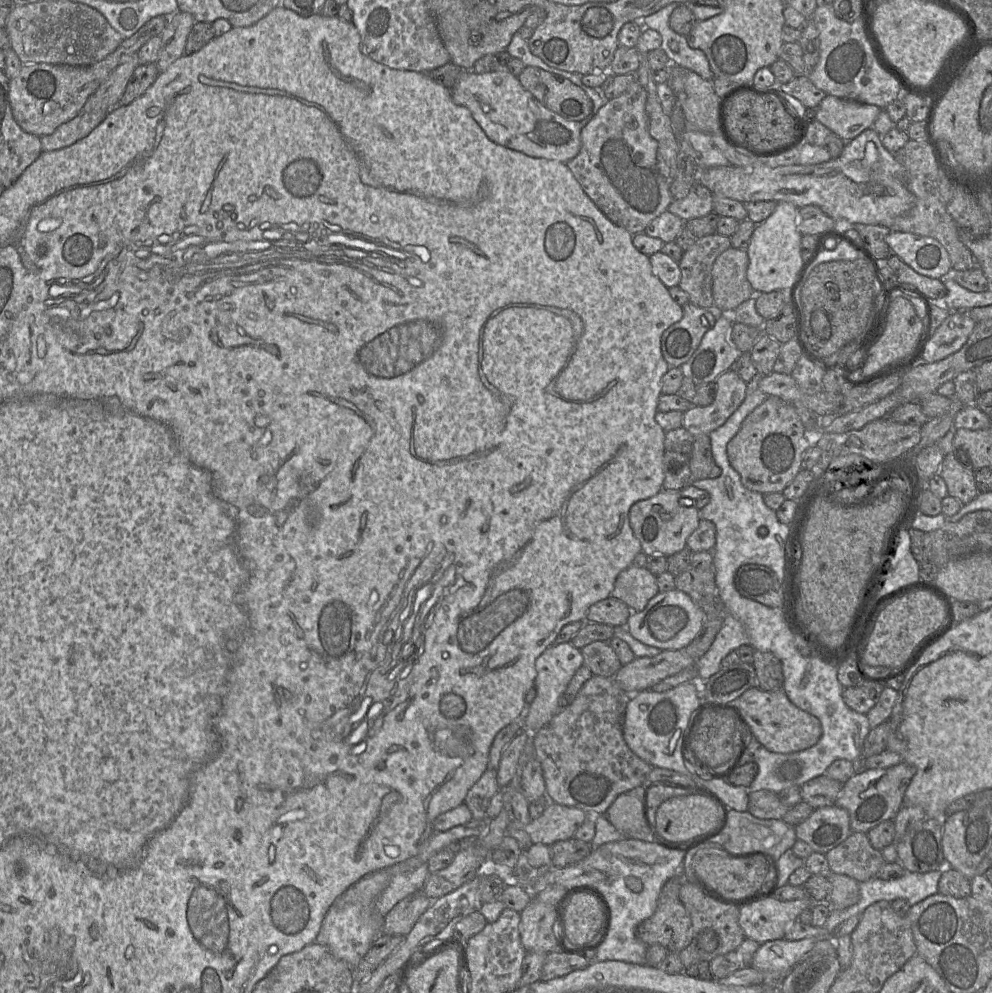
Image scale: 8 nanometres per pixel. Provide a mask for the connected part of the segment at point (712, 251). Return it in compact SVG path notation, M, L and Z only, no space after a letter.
M715 233L696 239L693 245L684 252L681 260L678 262L681 271L681 279L678 286L688 294L690 303L701 308L714 309L712 295L713 264L717 257L730 247L730 237Z

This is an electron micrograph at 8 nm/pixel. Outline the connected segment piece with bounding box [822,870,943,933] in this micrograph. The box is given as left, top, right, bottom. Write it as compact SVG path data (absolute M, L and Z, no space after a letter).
M943 870L927 873L906 871L903 876L893 880L870 879L859 883L859 901L843 910L832 909L823 925L825 932L832 933L836 926L852 916L860 916L867 907L878 901L891 902L904 899L913 906L925 898L938 893L938 882Z

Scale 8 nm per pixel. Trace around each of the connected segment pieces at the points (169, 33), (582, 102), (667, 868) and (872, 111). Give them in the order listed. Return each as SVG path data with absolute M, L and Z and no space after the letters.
M179 10L168 18L166 27L159 35L162 45L156 65L160 73L164 72L175 60L184 55L186 40L195 22L192 14Z
M527 66L518 79L535 99L566 120L581 121L592 113L592 100L581 87L566 78Z
M624 838L593 848L587 857L572 864L606 874L605 881L592 885L602 893L610 910L608 933L596 949L594 962L614 960L646 965L648 946L636 937L636 928L654 914L665 883L672 877L683 879L683 861L686 853L688 852L666 849L656 842Z
M826 95L816 108L816 121L849 142L874 124L881 108L854 100Z

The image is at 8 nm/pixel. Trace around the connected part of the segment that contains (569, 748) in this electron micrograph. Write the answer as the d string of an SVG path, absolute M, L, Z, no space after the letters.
M593 675L569 705L559 710L542 729L531 733L530 740L541 764L546 793L554 803L579 808L589 816L604 815L620 794L652 784L647 785L647 776L654 767L632 752L623 737L623 722L630 697L614 677Z

